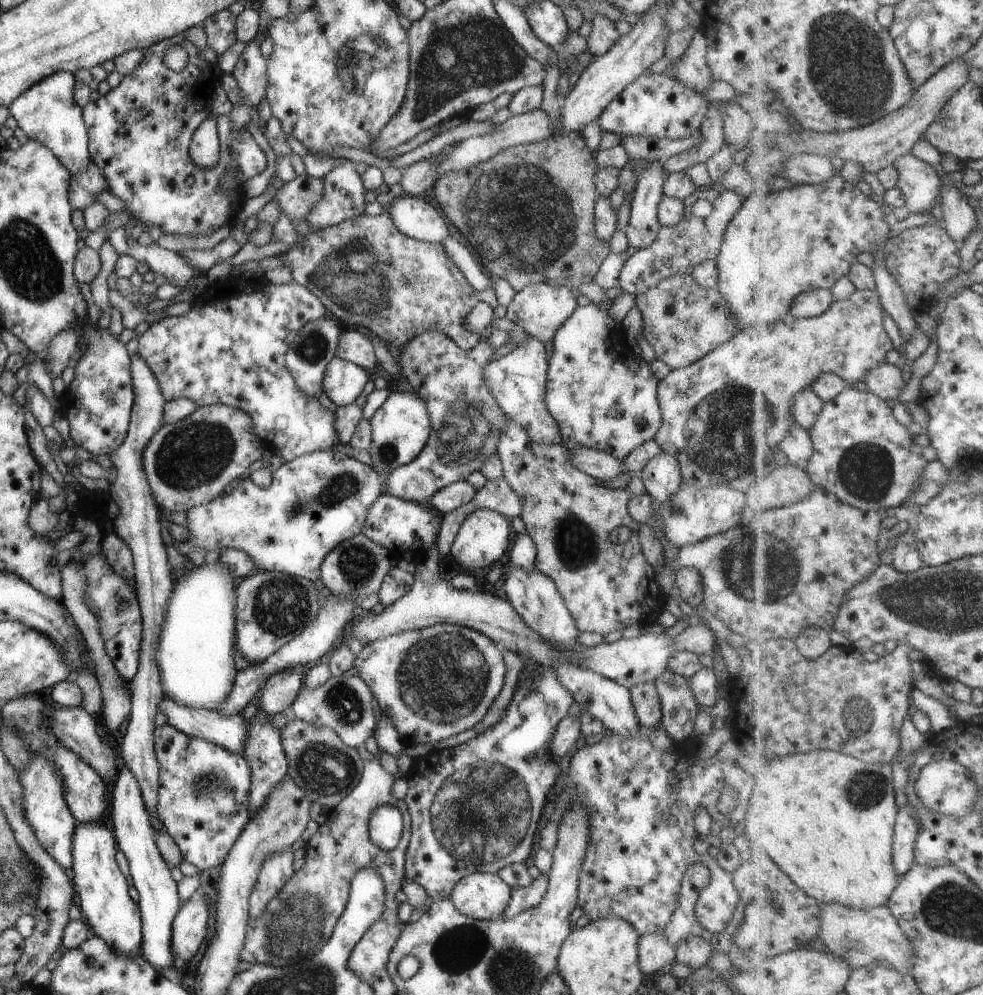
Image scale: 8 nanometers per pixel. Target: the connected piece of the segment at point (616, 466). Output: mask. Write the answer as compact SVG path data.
M579 447L569 452L572 454L570 463L573 468L598 481L608 483L622 474L622 462L609 453L587 447Z

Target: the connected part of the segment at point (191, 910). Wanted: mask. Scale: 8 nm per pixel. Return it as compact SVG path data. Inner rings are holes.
M203 890L192 894L173 917L171 923L170 949L174 960L187 962L205 938L207 922L207 902Z

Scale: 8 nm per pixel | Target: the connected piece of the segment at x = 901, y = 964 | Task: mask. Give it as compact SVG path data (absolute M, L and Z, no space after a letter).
M841 903L822 904L822 942L831 953L844 957L851 970L871 968L872 964L890 965L912 976L915 950L912 940L897 922L887 905L872 909L854 909Z

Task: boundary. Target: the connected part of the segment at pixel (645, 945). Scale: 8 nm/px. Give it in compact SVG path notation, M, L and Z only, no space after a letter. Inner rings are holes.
M662 932L640 935L638 940L638 967L643 974L659 972L663 966L675 963L676 947Z

